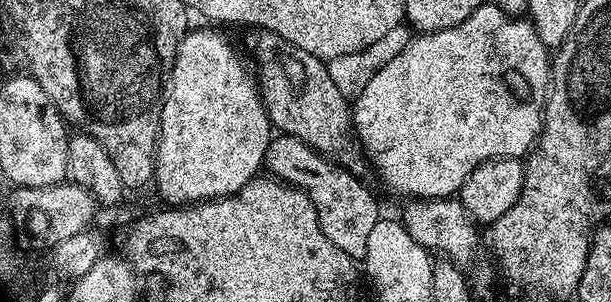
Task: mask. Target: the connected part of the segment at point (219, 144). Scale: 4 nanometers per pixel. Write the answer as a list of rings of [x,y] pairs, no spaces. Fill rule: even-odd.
[[[213,26],[205,27],[209,28],[194,27],[181,39],[163,92],[161,133],[157,135],[157,165],[153,180],[158,194],[169,206],[188,206],[235,194],[262,171],[271,139],[269,116],[265,113],[265,103],[261,101],[254,73],[245,69],[240,54],[221,33],[224,31]]]

